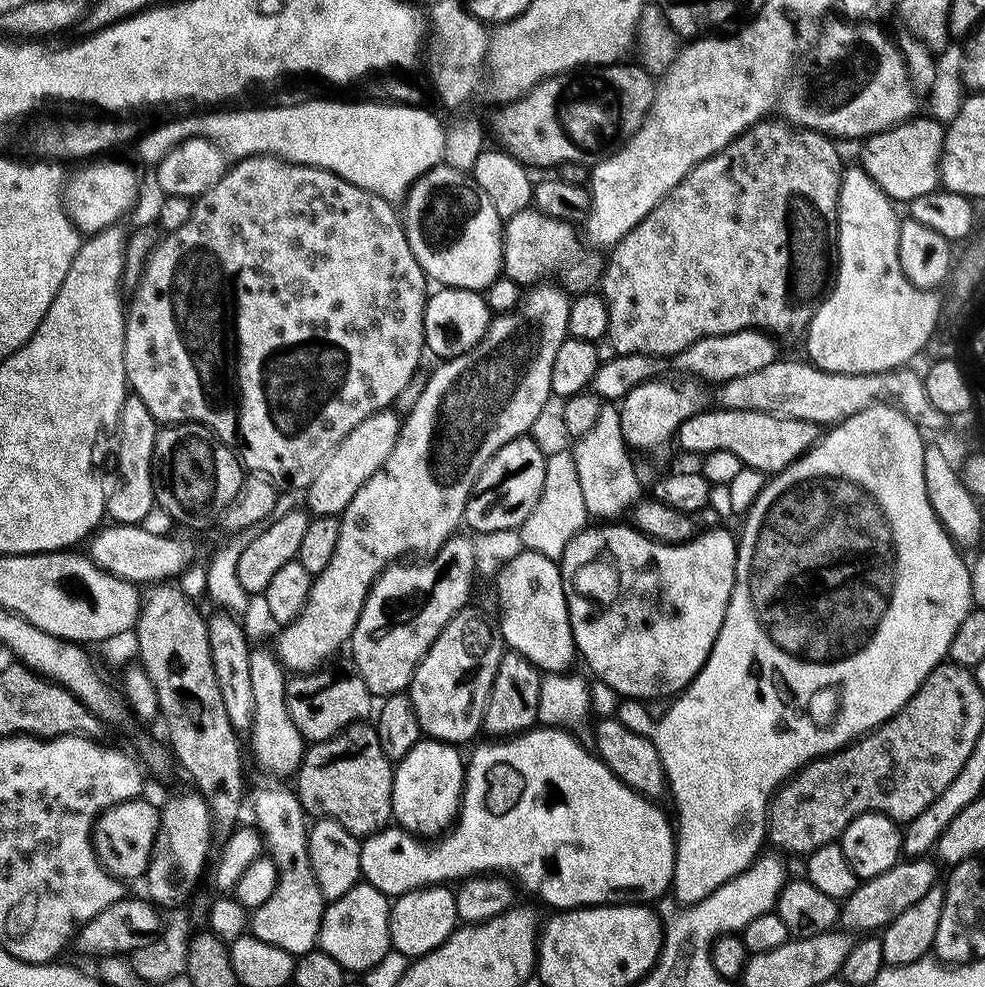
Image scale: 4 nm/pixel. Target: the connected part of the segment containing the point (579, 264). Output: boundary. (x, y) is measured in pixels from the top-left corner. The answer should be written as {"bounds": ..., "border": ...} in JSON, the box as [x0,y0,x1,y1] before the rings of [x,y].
{"bounds":[502,206,605,294],"border":[[[530,206],[522,210],[522,214],[514,214],[514,218],[503,221],[502,227],[502,272],[514,283],[535,286],[545,278],[555,278],[569,294],[593,291],[601,283],[605,265],[601,253],[586,246],[578,232],[576,237],[572,229],[575,227],[569,221],[550,218]]]}

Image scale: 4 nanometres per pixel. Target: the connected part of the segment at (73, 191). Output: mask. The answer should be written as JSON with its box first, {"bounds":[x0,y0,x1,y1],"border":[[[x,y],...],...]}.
{"bounds":[66,162,140,234],"border":[[[92,162],[84,168],[76,177],[66,186],[66,207],[68,217],[74,221],[81,233],[91,234],[93,232],[101,232],[103,228],[108,228],[111,224],[120,224],[123,216],[131,210],[136,204],[136,199],[140,196],[140,176],[128,164],[96,164],[100,162]]]}

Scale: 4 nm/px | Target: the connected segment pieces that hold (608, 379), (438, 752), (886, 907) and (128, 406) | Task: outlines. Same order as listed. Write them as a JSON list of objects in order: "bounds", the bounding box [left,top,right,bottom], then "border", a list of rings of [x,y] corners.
[{"bounds":[590,328,778,401],"border":[[[744,328],[742,331],[731,332],[728,335],[701,336],[690,346],[666,359],[652,355],[637,355],[634,360],[621,360],[612,356],[611,359],[599,363],[590,381],[590,388],[601,399],[609,401],[622,400],[634,386],[645,380],[652,380],[665,375],[666,364],[676,372],[710,380],[721,384],[745,374],[752,374],[768,366],[778,358],[775,339],[761,329]]]},{"bounds":[392,738,465,838],"border":[[[421,738],[395,765],[393,774],[392,815],[404,831],[420,838],[436,838],[452,827],[464,794],[465,757],[455,744]]]},{"bounds":[839,858,938,934],"border":[[[904,858],[890,870],[863,881],[856,887],[854,894],[850,894],[843,901],[839,927],[856,934],[872,931],[875,933],[884,929],[891,920],[898,918],[898,914],[902,914],[902,910],[914,906],[914,902],[920,901],[928,891],[937,887],[936,868],[938,869],[937,861],[932,858]]]},{"bounds":[106,395,158,524],"border":[[[134,395],[124,397],[124,405],[120,411],[118,429],[120,428],[120,440],[124,443],[124,449],[120,452],[120,485],[108,492],[108,507],[106,516],[109,521],[118,524],[140,524],[156,504],[157,485],[154,483],[154,446],[156,445],[156,433],[158,422],[146,410],[146,402]]]}]

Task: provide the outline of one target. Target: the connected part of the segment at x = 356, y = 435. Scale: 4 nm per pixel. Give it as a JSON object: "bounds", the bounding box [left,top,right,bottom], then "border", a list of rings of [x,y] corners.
{"bounds":[307,408,401,516],"border":[[[387,408],[360,422],[331,453],[307,489],[307,509],[315,516],[341,515],[365,481],[384,464],[397,441],[401,419]]]}

